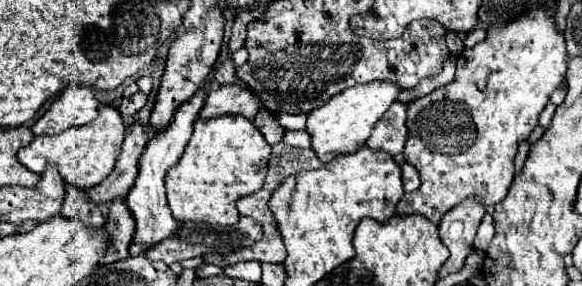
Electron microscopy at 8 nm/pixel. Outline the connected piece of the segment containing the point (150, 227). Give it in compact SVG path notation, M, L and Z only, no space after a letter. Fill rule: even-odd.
M198 91L190 99L186 99L174 111L172 121L166 127L162 127L160 131L156 131L156 135L146 145L146 153L142 155L142 161L140 161L140 173L136 177L134 187L130 189L130 193L126 197L126 203L130 205L134 217L136 217L136 233L134 233L134 241L130 243L130 255L132 257L144 255L150 247L154 247L154 243L160 243L164 239L174 237L176 231L178 231L178 227L180 227L178 221L174 221L174 217L172 217L172 213L170 213L170 209L166 205L164 175L166 175L166 169L170 169L170 165L176 165L178 163L178 157L182 155L182 149L190 141L194 121L198 117L200 109L206 103L206 97L208 97L206 91Z

